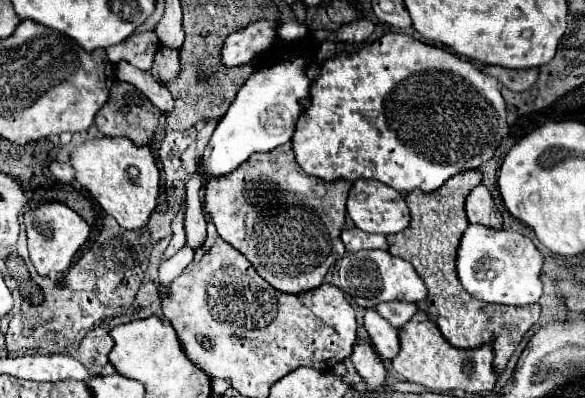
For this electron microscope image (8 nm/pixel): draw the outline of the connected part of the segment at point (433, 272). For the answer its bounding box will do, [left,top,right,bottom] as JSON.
[389,169,541,375]

